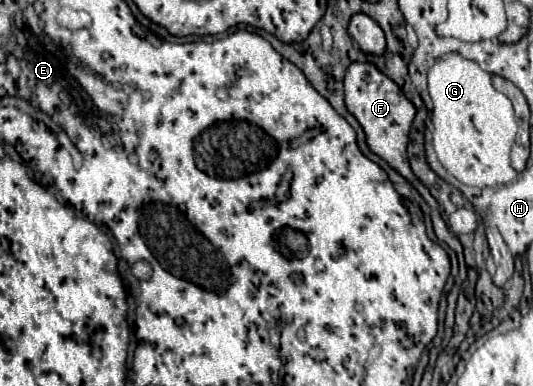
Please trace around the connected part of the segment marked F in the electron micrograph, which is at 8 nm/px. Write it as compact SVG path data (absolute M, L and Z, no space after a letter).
M352 62L352 66L348 66L346 76L344 76L344 92L346 92L346 108L350 114L354 114L354 118L360 122L360 126L366 132L366 142L370 146L370 150L374 154L378 154L382 160L386 160L394 170L398 170L420 194L422 198L428 202L428 206L432 208L432 224L434 224L434 232L436 236L446 242L456 254L458 260L464 264L464 254L462 254L462 244L460 240L448 230L446 222L440 216L440 208L438 202L432 198L432 194L428 192L428 188L414 176L408 158L406 158L406 146L408 146L408 132L412 126L412 120L416 116L416 108L414 104L402 94L400 86L390 80L384 72L380 72L372 62Z

